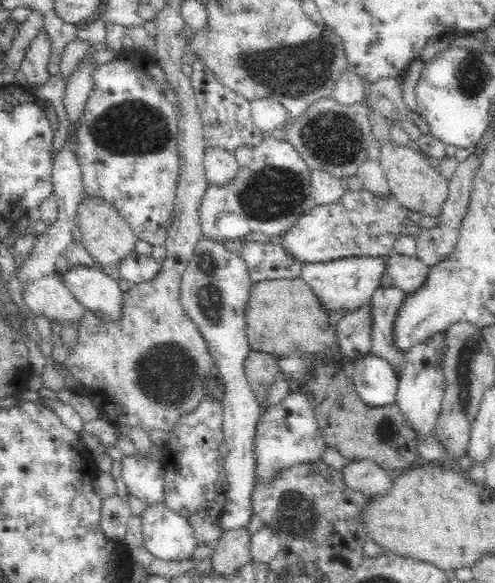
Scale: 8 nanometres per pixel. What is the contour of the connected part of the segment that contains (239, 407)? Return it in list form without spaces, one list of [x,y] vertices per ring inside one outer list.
[[[203,239],[196,245],[194,255],[181,274],[178,301],[192,323],[196,324],[207,343],[209,353],[215,363],[216,374],[224,381],[223,439],[229,452],[225,457],[227,475],[226,505],[220,515],[225,531],[247,528],[254,515],[252,493],[254,493],[255,453],[254,432],[262,403],[252,393],[248,385],[243,363],[249,346],[245,329],[245,309],[248,303],[252,283],[246,271],[246,264],[241,262],[235,252],[229,251],[224,244]]]

